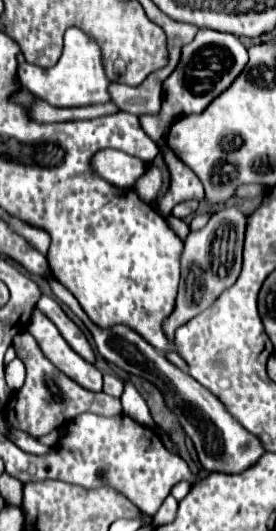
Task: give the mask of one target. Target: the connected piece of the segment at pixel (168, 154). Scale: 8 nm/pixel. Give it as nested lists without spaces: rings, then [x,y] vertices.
[[[162,147],[166,165],[170,167],[172,173],[172,181],[170,181],[170,189],[164,197],[158,199],[158,211],[168,217],[172,207],[178,205],[180,201],[186,199],[198,199],[202,201],[202,185],[200,179],[192,173],[192,169],[188,169],[188,165],[184,165],[168,147]]]

